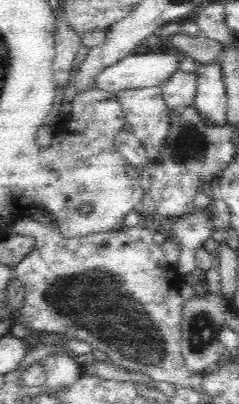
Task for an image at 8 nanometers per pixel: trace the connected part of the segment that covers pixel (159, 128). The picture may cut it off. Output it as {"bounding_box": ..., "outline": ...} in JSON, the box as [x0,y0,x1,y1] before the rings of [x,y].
{"bounding_box":[116,87,170,163],"outline":[[[159,87],[123,89],[116,92],[126,121],[148,155],[150,163],[157,163],[164,153],[170,122],[169,109]]]}

